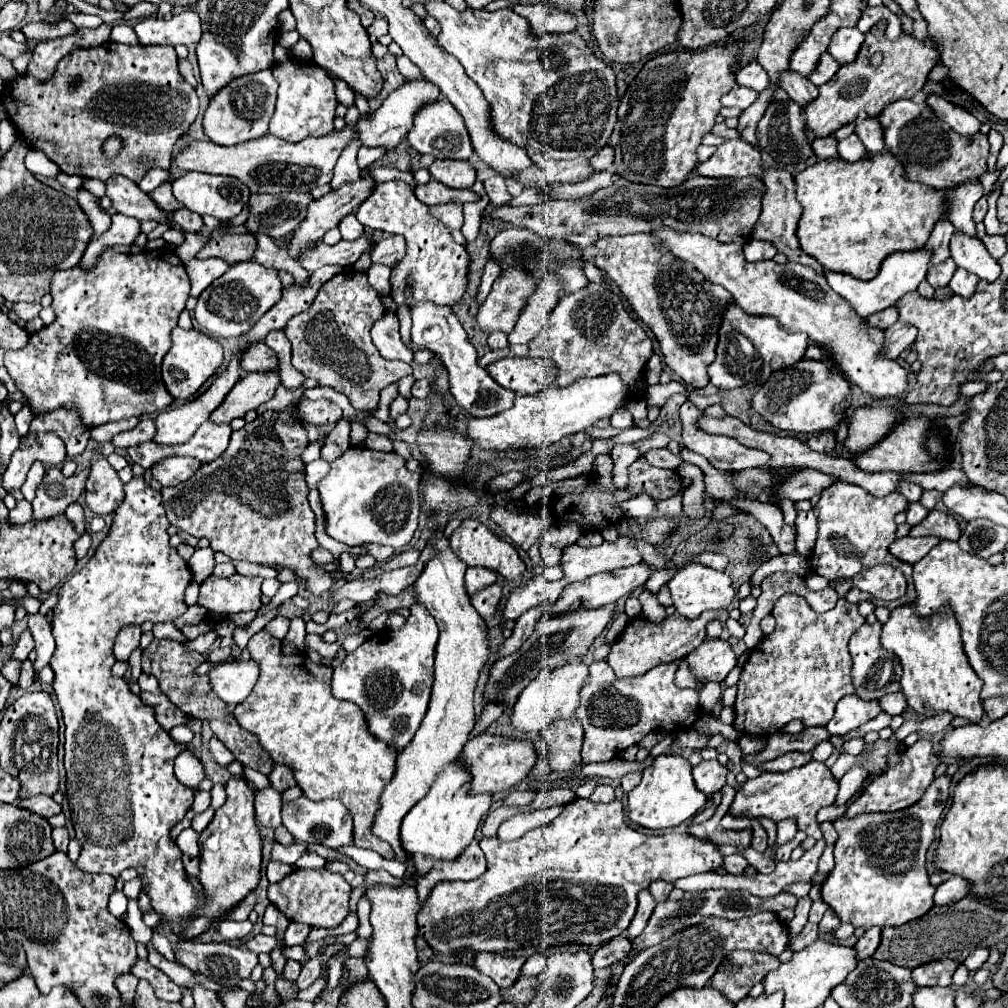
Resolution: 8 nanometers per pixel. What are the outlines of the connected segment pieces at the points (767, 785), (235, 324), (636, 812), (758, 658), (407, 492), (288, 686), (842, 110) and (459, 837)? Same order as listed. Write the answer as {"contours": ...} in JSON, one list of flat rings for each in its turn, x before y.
{"contours":[[[813,759,807,765,795,767,785,773,763,771,759,777,749,779,737,791,737,795,731,803,731,813,733,815,747,813,747,817,769,817,775,823,787,819,787,817,793,817,801,831,805,831,809,837,821,839,821,829,819,829,815,815,819,809,833,805,837,793,839,793,839,781,833,777,831,769,823,761]],[[241,261,199,295,195,319,215,337,239,337,247,333,281,299,281,291,283,285,275,269,267,269,257,261]],[[659,755,643,771,641,783,627,793,627,815,635,825,647,829,667,829,691,819,705,803,707,797,703,797,703,793,699,793,693,783,689,761,681,755]],[[783,595,775,603,773,617,777,621,775,631,761,639,761,643,751,651,741,671,737,683,739,693,735,701,733,727,737,733,755,737,771,737,793,719,803,721,805,727,825,727,827,721,833,717,837,701,855,691,849,677,851,657,847,653,847,643,849,637,865,623,865,619,859,615,857,605,849,603,845,597,841,597,831,611,815,613,801,595]],[[349,447,341,457,337,457,331,463,329,475,317,487,327,517,327,533,333,539,351,547,361,543,389,545,395,551,405,547,413,539,413,533,417,529,419,481,421,481,421,475,409,471,405,463,407,461,397,453,383,453,383,451,371,451,359,447]],[[265,631,255,633,249,639,247,649,249,649,253,661,257,661,261,675,259,675,259,681,253,687,251,695,235,707,233,717,237,719,237,723,245,731,255,733,259,737,261,747,273,757,275,763,287,765,293,771,297,785,303,789,303,793,309,799,313,799,313,801,339,799,343,805,347,805,347,809,355,821,353,845,373,849,373,851,381,853,385,859,395,859,395,855,391,853,391,845,387,845,383,839,377,839,371,835,371,825,373,825,373,815,377,809,379,795,395,773,397,753,391,753,391,749,387,749,387,745,383,745,383,741,369,735,365,717,363,717,361,709,357,709,355,703,339,701,331,695,331,675,333,675,331,667,313,663,307,653,283,655,281,641,271,637]],[[883,23,873,25,871,31,865,33,857,59,841,65,839,73,827,81,827,85,819,87,819,97,811,101,811,105,803,107,805,133,811,139,833,135,839,127,853,123,859,111,865,111,869,117,879,117,887,105,899,99,911,99,917,91,921,91,937,59,939,51,933,47,933,43,921,43,905,33,899,37,899,41,887,41,883,37]],[[453,761,433,783,431,791,403,819,401,837,409,854,425,853,439,861,455,861,463,853,463,849,469,847,475,837,477,825,481,823,493,801,491,795,467,795,467,789,469,773,463,769,463,765]]]}

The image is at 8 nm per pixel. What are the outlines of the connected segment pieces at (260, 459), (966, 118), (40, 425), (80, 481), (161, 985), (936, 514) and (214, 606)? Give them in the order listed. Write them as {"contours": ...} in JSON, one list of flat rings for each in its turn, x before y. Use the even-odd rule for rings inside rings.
{"contours":[[[287,407,285,411,265,411,253,423,247,423,231,435,231,443,223,457,203,463,195,477,175,487,161,489,169,523,193,537,207,537,213,551,223,551,231,559,287,567,309,581,309,591,313,595,331,591,333,577,309,559,309,553,319,547,319,543,315,539,315,513,307,499,309,487,305,481,305,463,301,461,301,453,307,445,307,431,303,423,293,417,293,407]],[[929,95,927,99,927,105,933,109,933,113,951,125,951,129,959,135,971,135,971,133,977,133,981,123,961,105,953,105,949,101,945,101,943,97,939,95]],[[59,409,55,413,47,413,47,417,35,417,31,423,29,433,55,433,59,439,63,439,67,457,77,457,83,453,87,441,89,441,89,429,83,429,79,425,79,415,71,409]],[[53,467,43,483,37,489,37,497,33,499,33,519,47,519,55,517,65,511,67,505,75,503,79,495,85,489,89,477,89,467,83,469,81,473,75,473,73,477,63,477,59,467]],[[137,961,131,969,131,973,138,979,145,979,151,983,157,998,168,1002,181,1001,181,987,159,969,149,965,147,961]],[[929,511,929,515,919,523,913,525,909,535,919,537,919,535,933,535,939,539,951,539,957,541,961,531,959,531,959,523,955,521,953,515,941,513,941,511]],[[211,575,201,583,199,605,213,611,215,615,257,611,263,605,261,583,263,583,263,577,233,575,225,579,225,577]]]}

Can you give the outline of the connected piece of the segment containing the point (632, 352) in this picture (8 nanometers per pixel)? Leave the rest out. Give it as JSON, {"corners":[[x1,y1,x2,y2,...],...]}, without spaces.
{"corners":[[589,283,585,289,559,301,547,325,529,341,529,357,543,357,557,367,555,385,569,385,579,377,617,371,631,393,647,357,651,357,651,339,623,309,621,297,609,285]]}

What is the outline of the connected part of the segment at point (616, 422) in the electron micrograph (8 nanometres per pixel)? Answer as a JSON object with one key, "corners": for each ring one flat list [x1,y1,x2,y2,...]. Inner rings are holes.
{"corners":[[621,407,621,409,617,409,617,411,613,413,613,417,611,417,611,427,627,429,627,427,631,427,631,425,633,425,633,417,631,417,631,413,629,413,625,407]]}

